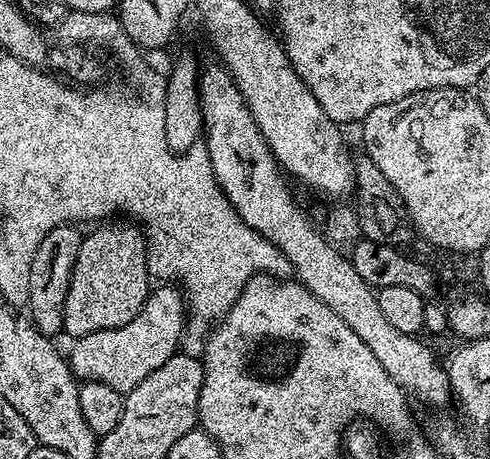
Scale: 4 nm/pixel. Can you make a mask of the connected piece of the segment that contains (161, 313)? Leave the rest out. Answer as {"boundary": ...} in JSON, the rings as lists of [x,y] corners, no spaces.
{"boundary":[[[157,286],[150,291],[145,300],[145,306],[131,322],[127,322],[118,328],[111,330],[95,330],[95,334],[78,336],[72,341],[73,349],[67,352],[67,359],[70,368],[73,369],[74,376],[82,381],[98,380],[107,382],[116,392],[128,394],[147,378],[147,374],[152,374],[154,370],[159,370],[167,358],[178,355],[181,335],[185,332],[185,321],[187,319],[187,305],[182,289],[177,286]]]}

